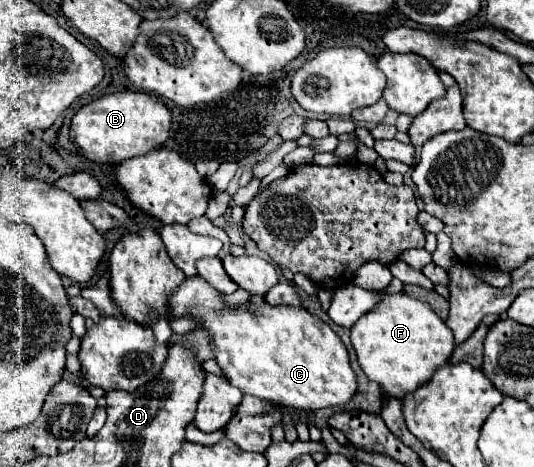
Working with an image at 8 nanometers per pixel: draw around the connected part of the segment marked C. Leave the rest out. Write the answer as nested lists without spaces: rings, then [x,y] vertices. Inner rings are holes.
[[[200,276],[186,278],[180,290],[170,298],[170,314],[172,316],[186,316],[192,314],[202,328],[208,328],[212,334],[214,344],[214,358],[218,360],[220,368],[228,382],[242,390],[242,394],[252,394],[264,402],[274,406],[288,406],[298,410],[318,410],[318,408],[332,408],[346,404],[358,390],[356,374],[350,366],[348,350],[342,340],[332,332],[332,328],[310,314],[306,308],[290,308],[290,306],[270,306],[264,302],[264,310],[258,314],[246,308],[230,308],[222,302],[222,296],[214,294],[212,286],[204,282]]]

